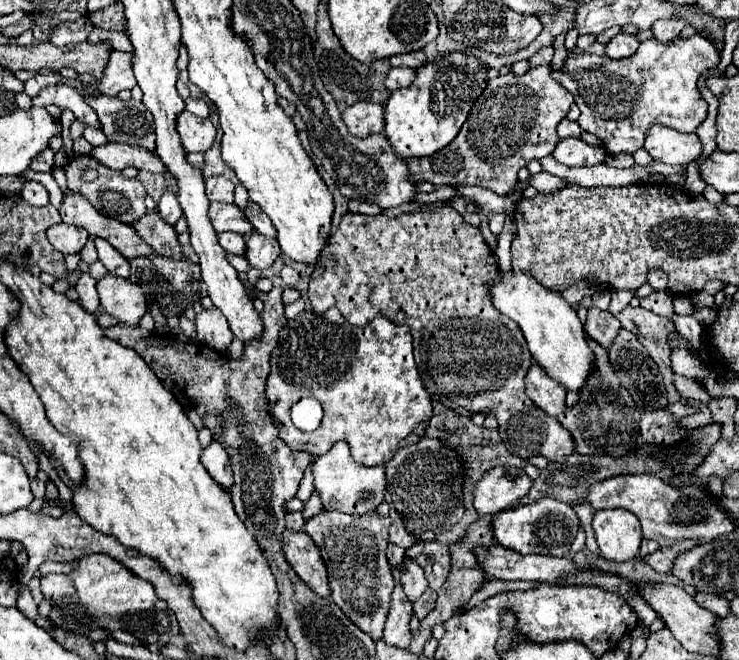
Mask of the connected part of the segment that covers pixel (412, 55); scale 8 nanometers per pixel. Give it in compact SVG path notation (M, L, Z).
M422 50L408 52L408 54L398 54L398 56L392 56L392 58L390 58L390 64L392 64L392 66L418 68L418 66L424 66L424 62L426 62L426 54L424 54Z

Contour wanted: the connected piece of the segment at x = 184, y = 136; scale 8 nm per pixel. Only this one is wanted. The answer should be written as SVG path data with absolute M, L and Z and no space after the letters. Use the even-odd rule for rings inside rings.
M188 110L178 114L176 130L186 152L206 152L216 138L216 128L212 122L208 118L198 118Z

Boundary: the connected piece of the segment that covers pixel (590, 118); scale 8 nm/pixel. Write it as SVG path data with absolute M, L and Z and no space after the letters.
M698 34L686 40L676 38L670 46L650 38L640 44L634 56L622 60L596 54L568 54L560 70L552 68L552 78L574 94L576 106L582 112L578 118L580 128L594 134L608 156L616 156L640 150L646 140L646 130L654 124L678 132L696 132L708 110L696 82L718 60L716 46Z

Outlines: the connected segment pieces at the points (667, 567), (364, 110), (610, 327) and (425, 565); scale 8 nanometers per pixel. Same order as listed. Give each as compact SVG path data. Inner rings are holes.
M681 540L678 544L674 544L672 548L658 548L658 552L648 556L646 564L650 564L660 574L672 574L674 558L678 558L678 554L682 554L682 552L686 552L696 545L694 540Z
M356 102L348 106L342 114L342 120L348 124L350 134L358 138L380 134L384 130L384 112L376 102Z
M592 308L588 312L588 320L584 326L586 326L586 334L594 342L600 342L600 346L604 350L608 350L612 346L614 338L618 336L618 330L622 328L620 322L610 312L602 312L598 308Z
M436 540L424 542L424 544L410 546L408 554L424 570L432 590L438 590L446 582L446 578L450 574L450 566L452 566L448 544L442 544L442 542L436 542Z

